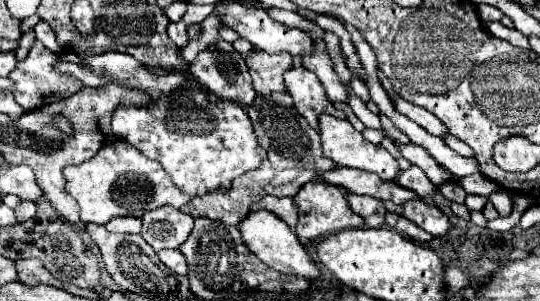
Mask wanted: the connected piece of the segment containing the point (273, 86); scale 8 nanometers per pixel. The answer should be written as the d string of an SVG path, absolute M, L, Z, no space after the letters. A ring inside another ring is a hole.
M253 50L251 56L245 58L251 78L253 78L253 88L269 96L271 92L283 92L285 90L285 80L283 74L293 68L293 58L289 54L267 54L263 50Z

